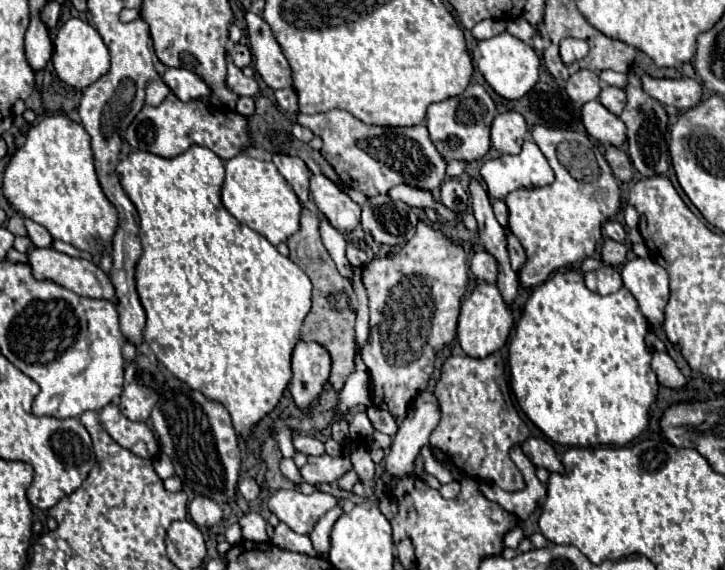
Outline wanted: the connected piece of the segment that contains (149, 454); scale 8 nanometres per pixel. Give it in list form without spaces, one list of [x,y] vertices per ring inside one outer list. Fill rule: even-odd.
[[[108,404],[100,412],[100,424],[104,430],[126,450],[142,458],[154,458],[160,450],[154,432],[146,422],[134,422],[120,414],[116,404]]]

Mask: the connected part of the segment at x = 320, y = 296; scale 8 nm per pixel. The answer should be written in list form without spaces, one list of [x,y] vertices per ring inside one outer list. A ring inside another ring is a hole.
[[[302,208],[300,216],[300,230],[292,234],[286,240],[290,248],[290,260],[300,266],[306,276],[312,280],[314,294],[312,294],[312,310],[304,320],[300,340],[312,340],[322,344],[330,356],[332,356],[332,374],[330,384],[340,390],[346,382],[346,376],[354,370],[354,350],[356,350],[356,332],[354,332],[354,320],[356,320],[356,294],[352,290],[352,284],[336,270],[336,264],[332,262],[332,256],[324,248],[318,232],[318,214]]]

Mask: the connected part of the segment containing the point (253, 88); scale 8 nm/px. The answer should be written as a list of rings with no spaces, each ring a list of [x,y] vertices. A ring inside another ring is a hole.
[[[228,62],[228,76],[226,76],[226,88],[234,92],[236,96],[254,96],[258,92],[258,84],[254,78],[246,78],[240,68],[236,68],[232,62]]]

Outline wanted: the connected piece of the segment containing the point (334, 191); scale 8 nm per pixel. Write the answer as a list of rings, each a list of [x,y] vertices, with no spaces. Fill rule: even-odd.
[[[323,174],[310,178],[310,192],[314,196],[316,206],[328,218],[328,222],[340,232],[348,234],[360,224],[362,206],[356,204],[346,192],[342,192],[332,180]]]

